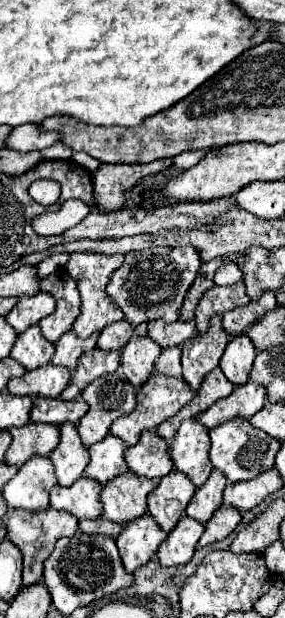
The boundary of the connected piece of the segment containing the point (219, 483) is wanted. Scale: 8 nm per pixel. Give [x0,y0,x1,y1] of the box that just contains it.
[186,470,226,524]

